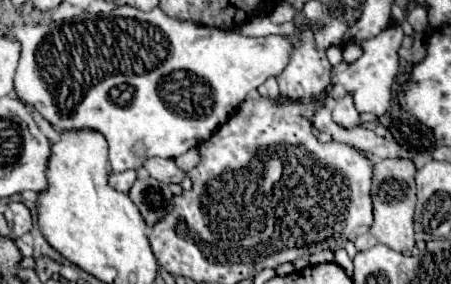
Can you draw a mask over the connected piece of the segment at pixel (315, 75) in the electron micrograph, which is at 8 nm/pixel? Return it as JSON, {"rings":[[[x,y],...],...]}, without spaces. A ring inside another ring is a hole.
{"rings":[[[253,16],[247,22],[243,22],[241,26],[237,26],[237,30],[241,30],[243,36],[281,34],[281,36],[287,36],[291,40],[293,50],[291,50],[289,64],[277,76],[277,84],[281,88],[281,96],[285,96],[285,98],[303,98],[303,96],[311,96],[311,94],[321,94],[327,88],[327,84],[331,82],[331,70],[333,70],[333,66],[329,64],[325,50],[317,50],[315,40],[313,40],[313,32],[311,32],[309,26],[297,24],[295,20],[285,22],[285,24],[271,24],[271,20],[265,18],[265,16]]]}

